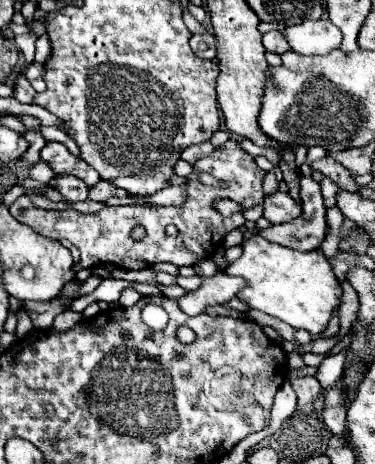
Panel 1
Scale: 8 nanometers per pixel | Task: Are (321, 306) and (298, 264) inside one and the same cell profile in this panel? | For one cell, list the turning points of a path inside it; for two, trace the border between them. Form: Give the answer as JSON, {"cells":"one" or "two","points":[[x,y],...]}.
{"cells":"one","points":[[310,285]]}

